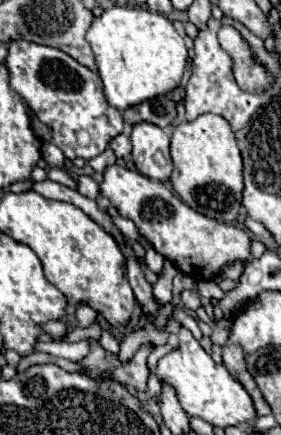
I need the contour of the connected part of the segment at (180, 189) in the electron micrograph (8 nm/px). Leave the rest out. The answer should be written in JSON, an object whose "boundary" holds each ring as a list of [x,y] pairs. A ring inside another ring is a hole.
{"boundary":[[[202,114],[192,122],[182,122],[170,138],[170,156],[174,162],[170,182],[182,202],[208,218],[234,222],[242,204],[244,182],[242,156],[228,122],[216,114]]]}

